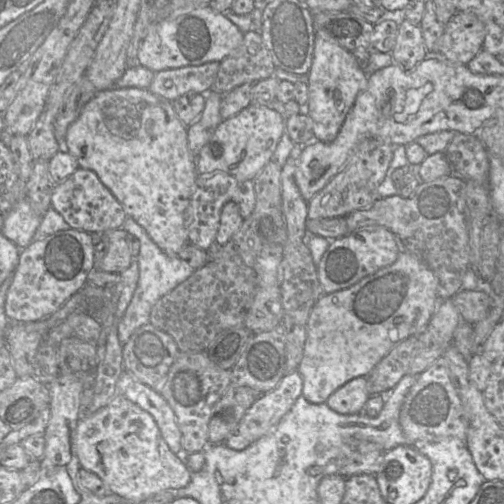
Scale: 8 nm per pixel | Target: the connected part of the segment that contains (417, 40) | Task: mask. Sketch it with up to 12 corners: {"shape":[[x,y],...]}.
{"shape":[[405,19],[390,54],[404,70],[429,56],[420,26]]}

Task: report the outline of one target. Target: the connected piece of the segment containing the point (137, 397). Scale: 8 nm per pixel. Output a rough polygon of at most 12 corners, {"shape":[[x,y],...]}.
{"shape":[[123,371],[117,392],[147,411],[169,449],[182,433],[163,396]]}

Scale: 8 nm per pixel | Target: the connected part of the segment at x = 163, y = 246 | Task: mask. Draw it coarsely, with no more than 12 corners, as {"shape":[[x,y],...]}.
{"shape":[[148,89],[97,92],[62,148],[168,256],[188,243],[187,126]]}

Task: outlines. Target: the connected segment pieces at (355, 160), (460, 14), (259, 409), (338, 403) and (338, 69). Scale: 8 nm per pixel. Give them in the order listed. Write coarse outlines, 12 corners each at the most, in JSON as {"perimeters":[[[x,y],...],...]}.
{"perimeters":[[[362,137],[309,201],[307,219],[346,217],[380,198],[394,146]],[[458,11],[445,25],[439,53],[467,65],[482,49],[484,23]],[[297,370],[261,394],[224,442],[241,451],[272,430],[302,395]],[[357,377],[332,393],[326,403],[339,414],[364,410],[366,377]],[[316,33],[308,72],[313,140],[335,140],[368,75]]]}

